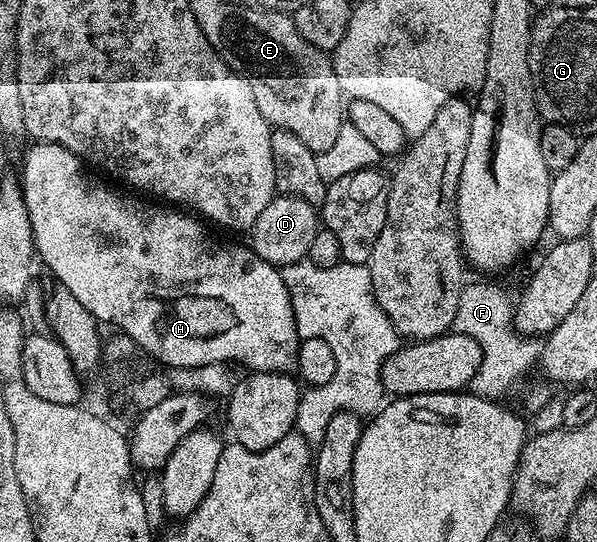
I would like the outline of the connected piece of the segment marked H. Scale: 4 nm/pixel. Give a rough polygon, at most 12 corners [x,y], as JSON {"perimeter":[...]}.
{"perimeter":[[20,160],[34,250],[170,369],[297,368],[279,268],[174,205]]}

